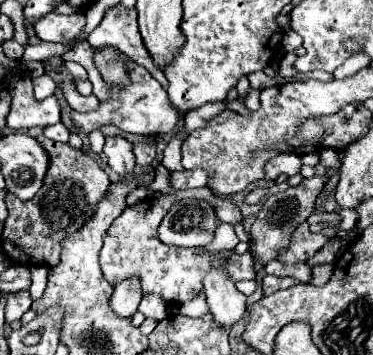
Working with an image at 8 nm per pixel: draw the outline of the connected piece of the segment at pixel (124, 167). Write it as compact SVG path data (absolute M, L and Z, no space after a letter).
M106 136L106 146L104 146L104 154L108 156L108 162L112 164L112 170L122 176L122 178L130 178L134 174L136 168L136 160L134 160L134 152L132 152L132 144L124 138L110 138Z

